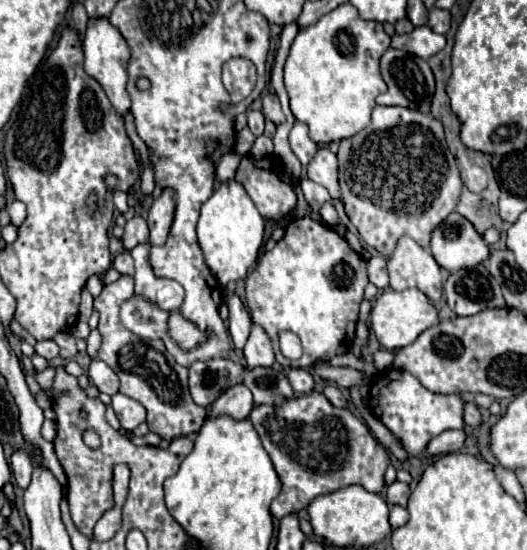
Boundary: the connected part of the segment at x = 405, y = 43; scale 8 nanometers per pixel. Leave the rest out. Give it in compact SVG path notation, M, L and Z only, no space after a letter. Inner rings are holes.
M420 26L414 28L410 34L392 36L390 46L428 60L430 56L438 54L446 46L446 38L442 34L432 32L428 26Z

